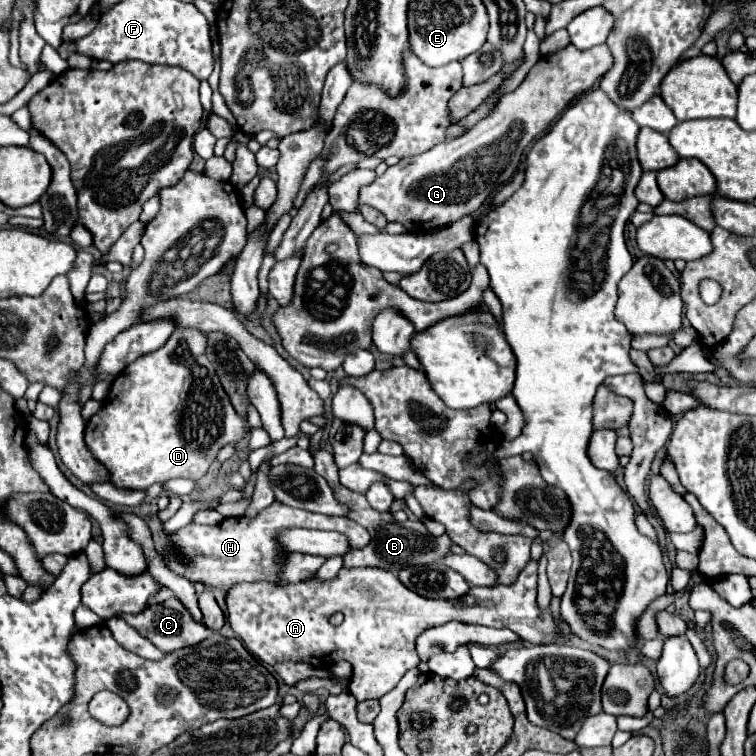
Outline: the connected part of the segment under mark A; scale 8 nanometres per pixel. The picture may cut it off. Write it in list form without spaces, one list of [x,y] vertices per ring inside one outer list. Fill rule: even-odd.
[[[534,560],[528,562],[528,566],[520,572],[518,580],[504,588],[502,584],[482,588],[472,586],[470,592],[458,600],[430,600],[422,598],[416,592],[408,590],[398,576],[392,572],[380,570],[380,568],[342,568],[340,574],[332,582],[320,582],[316,578],[304,580],[300,584],[268,584],[268,582],[254,582],[254,584],[236,584],[228,594],[228,622],[232,630],[242,640],[244,648],[260,658],[264,664],[278,664],[278,662],[308,662],[312,666],[324,668],[338,660],[348,660],[354,668],[352,680],[350,680],[350,692],[358,696],[358,700],[368,698],[382,698],[386,692],[390,692],[400,678],[410,670],[416,668],[420,658],[414,648],[414,640],[432,626],[446,624],[450,620],[464,622],[464,624],[482,624],[492,628],[510,628],[516,632],[524,642],[530,644],[552,644],[558,640],[558,636],[566,634],[566,620],[554,618],[550,608],[540,610],[536,602],[536,570],[538,564]],[[334,612],[344,614],[344,622],[340,626],[328,624],[328,618]]]

